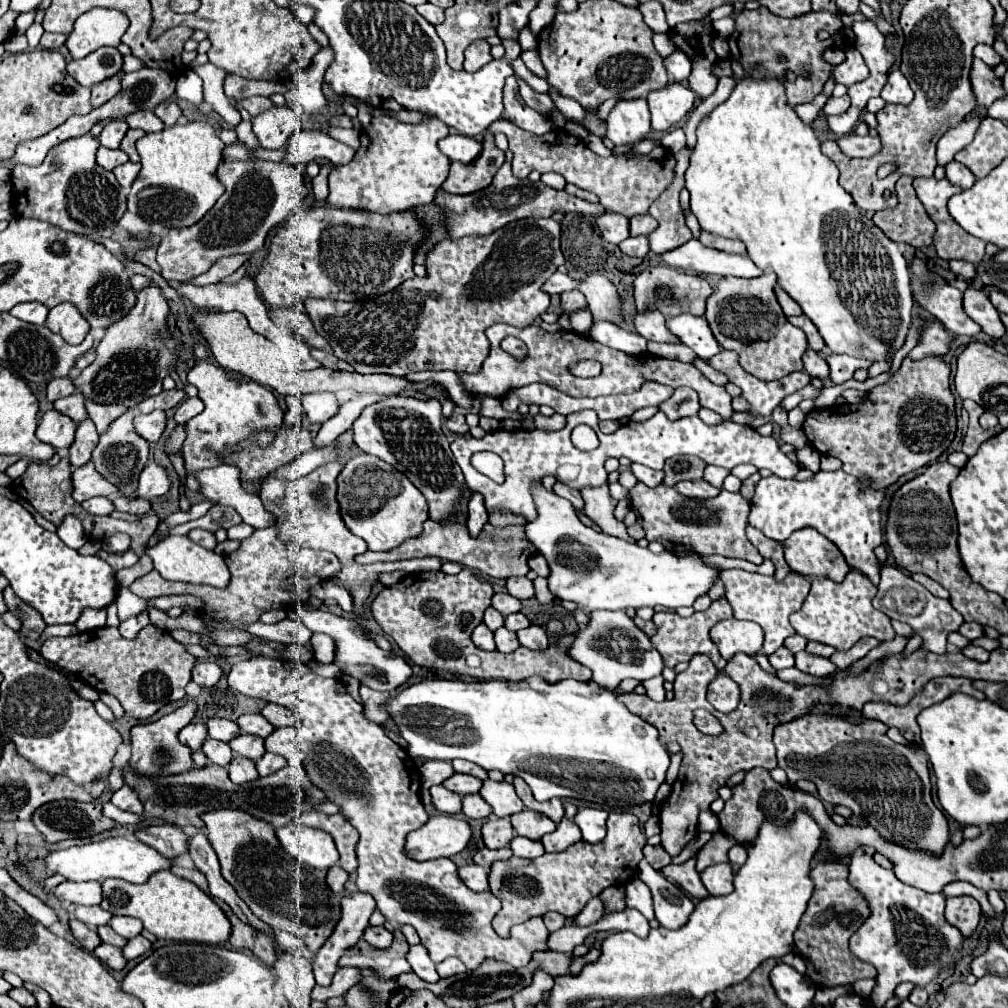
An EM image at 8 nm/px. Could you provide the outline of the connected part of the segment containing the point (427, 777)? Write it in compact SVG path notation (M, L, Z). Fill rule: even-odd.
M427 760L421 768L421 784L423 788L431 788L433 784L443 784L447 778L451 778L455 774L451 762L443 762L443 760Z

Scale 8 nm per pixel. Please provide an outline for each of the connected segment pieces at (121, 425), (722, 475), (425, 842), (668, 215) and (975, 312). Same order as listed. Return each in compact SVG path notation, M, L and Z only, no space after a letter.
M129 410L127 414L117 418L111 424L111 430L107 430L107 434L101 434L101 440L99 440L99 444L97 444L95 452L93 452L93 458L91 458L97 472L105 480L115 484L123 492L123 496L131 496L137 490L139 474L141 474L143 466L147 464L147 456L149 456L149 444L135 434L133 416L135 416L133 410Z
M707 466L707 470L705 470L705 480L709 482L709 484L713 484L713 486L723 486L723 480L729 476L729 470L723 470L723 468L719 468L719 466Z
M433 816L425 826L407 834L405 854L417 862L449 858L461 852L471 840L471 828L467 822L455 816Z
M683 148L681 152L675 154L675 178L673 182L661 192L661 196L651 204L649 214L657 218L659 228L649 234L649 244L655 254L665 254L669 250L675 250L675 246L681 246L683 242L689 242L693 238L691 230L685 226L683 210L679 204L679 192L685 184L685 170L689 166L691 150Z
M975 288L965 290L965 312L983 328L983 332L995 340L1005 336L1005 326L999 318L999 312L989 302L987 294Z

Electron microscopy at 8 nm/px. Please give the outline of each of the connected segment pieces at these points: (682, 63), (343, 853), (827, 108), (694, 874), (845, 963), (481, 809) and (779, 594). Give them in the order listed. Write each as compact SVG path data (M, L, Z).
M675 50L675 52L665 60L665 68L667 68L669 74L675 76L677 82L687 80L689 74L691 74L691 62L689 62L689 58L687 58L681 50Z
M317 810L311 812L303 812L301 814L301 822L311 826L311 828L321 828L325 832L329 832L335 840L335 846L339 850L339 866L343 866L349 874L355 874L357 870L357 858L355 858L355 846L359 842L359 832L355 830L355 826L351 826L341 814L329 816Z
M841 96L841 98L829 98L829 102L823 106L823 112L827 114L827 116L831 116L831 114L843 114L847 108L849 108L849 104L851 104L851 100L849 100L849 96Z
M695 858L680 865L670 863L662 869L665 877L677 883L686 893L697 898L705 898L707 890L699 882L699 872L695 870Z
M841 860L821 862L811 870L811 880L815 882L815 894L807 906L807 914L803 914L803 922L795 932L795 950L807 964L807 978L811 978L817 986L849 986L861 978L875 978L875 966L853 960L849 950L849 938L855 930L867 920L871 914L867 900L863 894L849 884L849 868Z
M467 794L463 796L463 814L467 818L489 818L493 814L493 808L479 796L479 794Z
M735 568L735 570L723 570L721 580L725 584L727 602L733 608L733 616L757 622L763 628L765 632L763 652L767 656L773 654L779 646L783 646L783 640L787 636L795 634L795 630L789 624L789 616L803 606L809 594L811 582L805 576L799 576L797 572L789 572L783 580L775 580L773 576L761 576L755 572L745 572L745 570Z

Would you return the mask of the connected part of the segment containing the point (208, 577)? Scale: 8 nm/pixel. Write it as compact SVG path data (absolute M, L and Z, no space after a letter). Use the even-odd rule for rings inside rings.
M167 536L153 548L147 548L145 554L153 560L155 570L159 570L159 574L167 580L179 580L179 582L189 582L189 584L209 584L215 588L223 588L229 582L229 570L223 556L195 544L187 536Z

